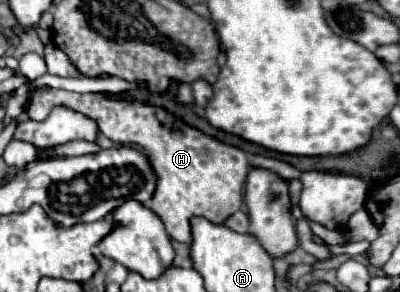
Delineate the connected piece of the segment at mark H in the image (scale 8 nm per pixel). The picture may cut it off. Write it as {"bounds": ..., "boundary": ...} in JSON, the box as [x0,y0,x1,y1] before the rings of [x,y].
{"bounds":[27,88,249,244],"boundary":[[[35,88],[29,96],[27,114],[31,120],[45,120],[55,106],[67,106],[97,120],[99,130],[123,146],[141,146],[143,154],[153,162],[157,174],[157,190],[149,200],[149,208],[163,220],[167,234],[183,244],[191,242],[191,216],[205,216],[211,222],[223,222],[243,202],[243,184],[249,174],[247,154],[241,148],[223,144],[201,130],[185,124],[165,108],[139,100],[111,98],[109,94],[77,94],[57,88]]]}

